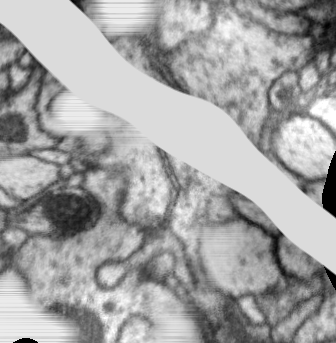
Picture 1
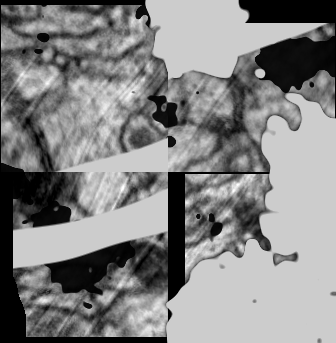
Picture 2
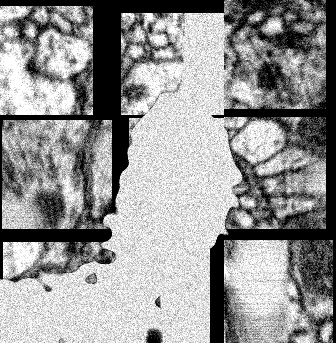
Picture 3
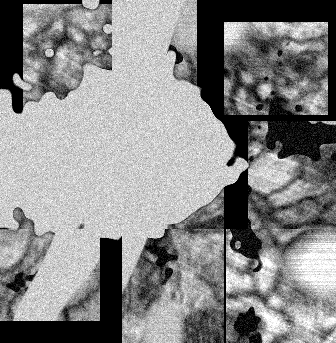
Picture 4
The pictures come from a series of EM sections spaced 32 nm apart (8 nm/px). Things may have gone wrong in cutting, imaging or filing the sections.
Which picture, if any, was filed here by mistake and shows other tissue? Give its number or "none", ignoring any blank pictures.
none

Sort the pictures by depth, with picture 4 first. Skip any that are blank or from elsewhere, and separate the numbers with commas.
4, 3, 2, 1

